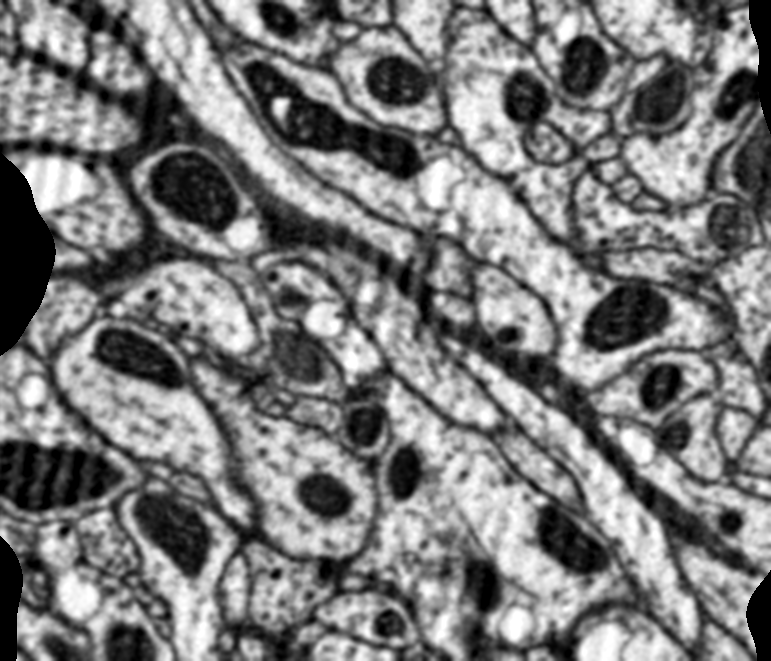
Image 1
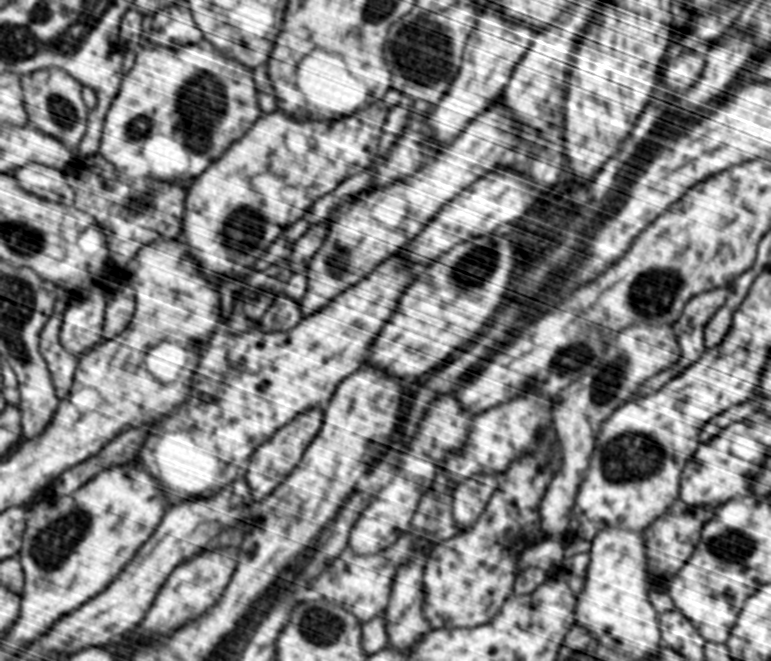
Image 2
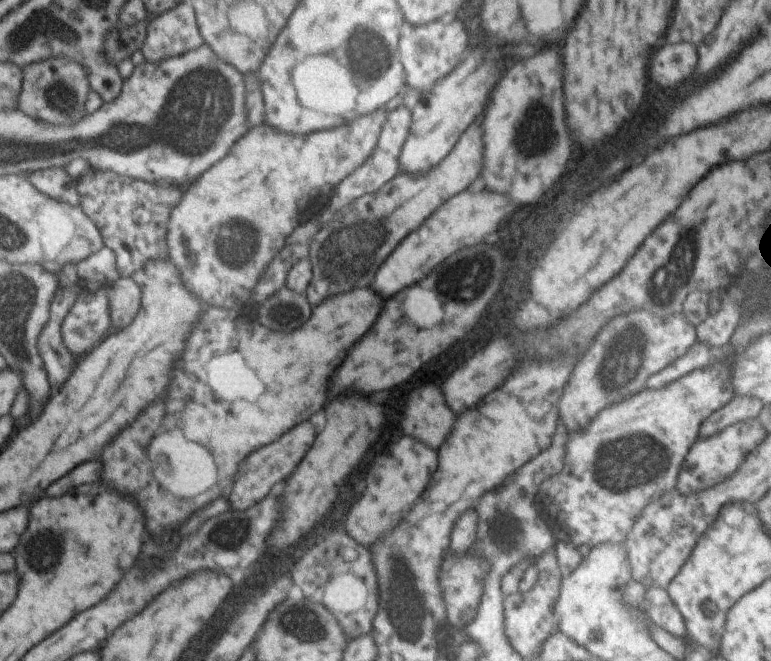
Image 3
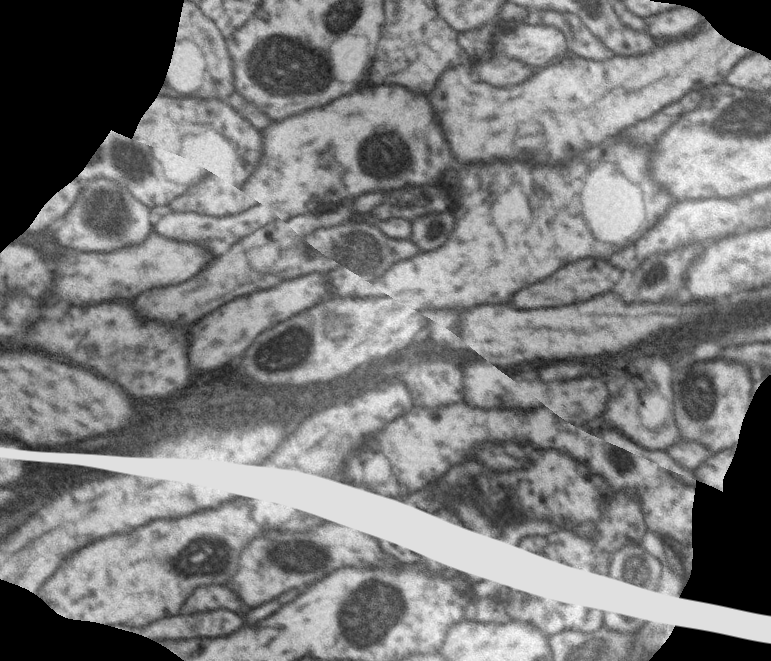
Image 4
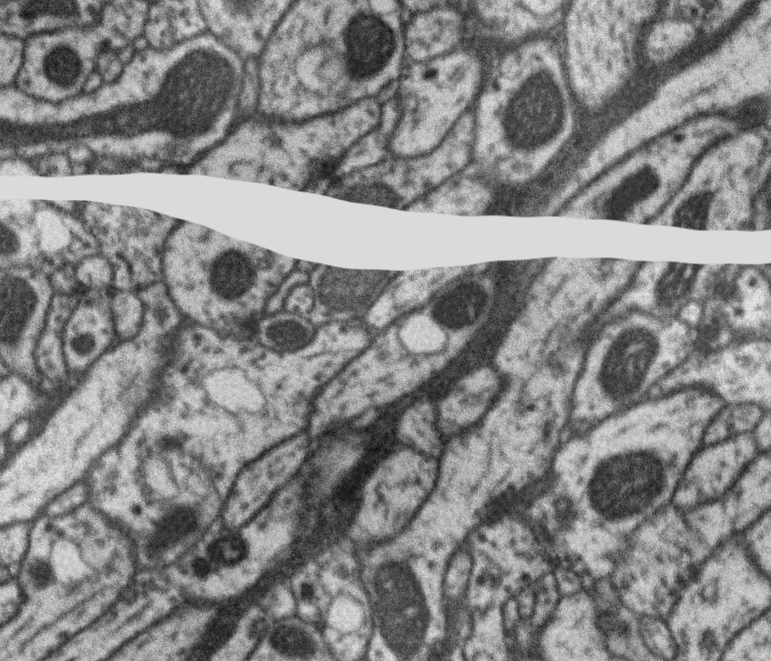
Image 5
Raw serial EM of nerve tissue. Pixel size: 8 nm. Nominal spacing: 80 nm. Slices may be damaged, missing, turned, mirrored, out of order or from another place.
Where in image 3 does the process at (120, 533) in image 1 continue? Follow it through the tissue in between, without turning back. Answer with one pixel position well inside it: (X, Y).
(177, 33)

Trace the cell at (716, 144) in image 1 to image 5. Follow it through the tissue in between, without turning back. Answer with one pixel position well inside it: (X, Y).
(573, 642)

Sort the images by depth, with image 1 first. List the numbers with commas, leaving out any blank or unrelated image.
1, 5, 3, 4, 2

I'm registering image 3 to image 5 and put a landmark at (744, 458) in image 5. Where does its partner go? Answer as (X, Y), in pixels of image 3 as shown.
(744, 445)

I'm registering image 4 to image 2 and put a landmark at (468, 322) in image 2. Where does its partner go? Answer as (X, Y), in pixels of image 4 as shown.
(329, 369)

